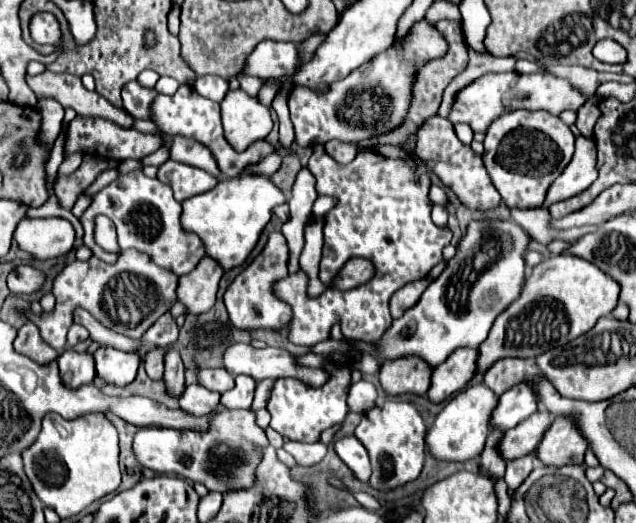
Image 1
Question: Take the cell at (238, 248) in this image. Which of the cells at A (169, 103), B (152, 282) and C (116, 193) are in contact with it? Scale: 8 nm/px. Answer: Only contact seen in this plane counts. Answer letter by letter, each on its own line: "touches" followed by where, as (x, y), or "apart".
A: touches (231, 177)
B: apart
C: touches (190, 232)

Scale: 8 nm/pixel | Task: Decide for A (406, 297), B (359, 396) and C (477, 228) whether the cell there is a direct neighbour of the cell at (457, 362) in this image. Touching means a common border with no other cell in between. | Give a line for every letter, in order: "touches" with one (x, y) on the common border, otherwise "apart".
A: apart
B: apart
C: touches (453, 352)

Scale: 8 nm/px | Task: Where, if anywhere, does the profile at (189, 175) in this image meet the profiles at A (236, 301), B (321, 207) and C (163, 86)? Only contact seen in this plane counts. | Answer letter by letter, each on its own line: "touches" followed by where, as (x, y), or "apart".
A: apart
B: apart
C: apart

